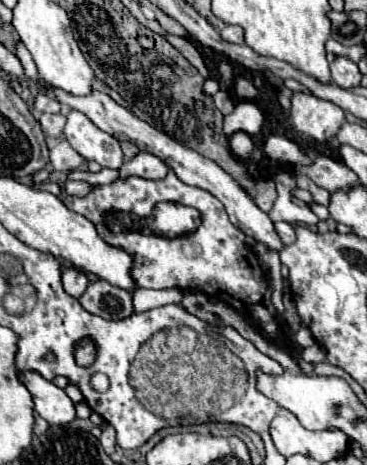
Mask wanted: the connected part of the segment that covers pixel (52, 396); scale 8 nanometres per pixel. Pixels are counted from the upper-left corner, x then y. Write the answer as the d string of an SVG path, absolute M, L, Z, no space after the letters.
M17 371L19 381L33 395L35 411L51 425L65 425L75 419L73 401L63 389L41 377L37 371Z

